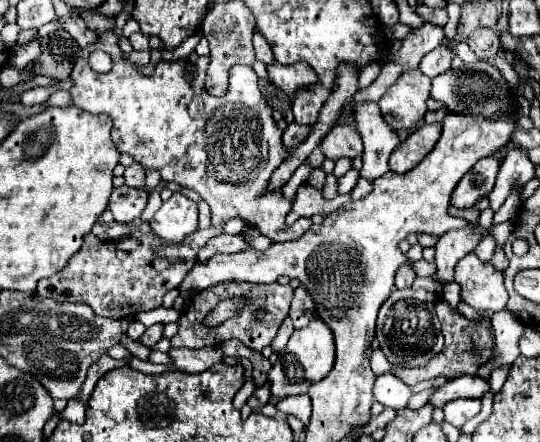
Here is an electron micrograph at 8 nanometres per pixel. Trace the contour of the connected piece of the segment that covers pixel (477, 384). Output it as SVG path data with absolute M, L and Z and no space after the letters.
M463 375L451 381L445 381L443 385L435 387L431 397L429 397L429 405L443 409L449 401L455 399L479 399L483 397L487 391L487 381L483 381L481 377L471 377L471 375Z

